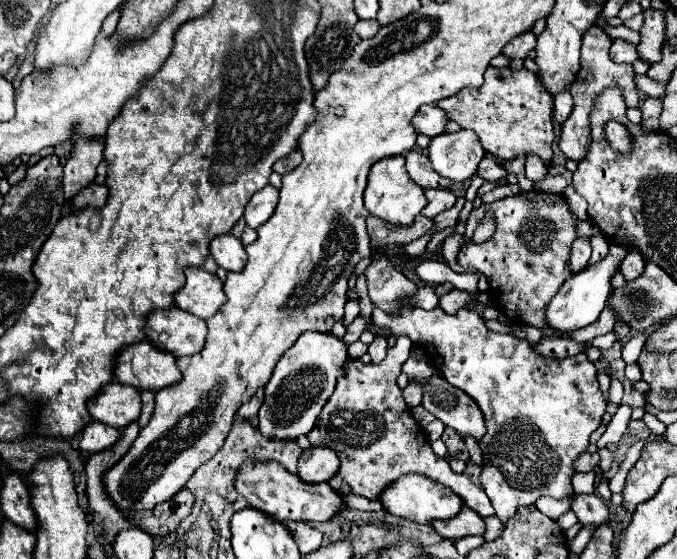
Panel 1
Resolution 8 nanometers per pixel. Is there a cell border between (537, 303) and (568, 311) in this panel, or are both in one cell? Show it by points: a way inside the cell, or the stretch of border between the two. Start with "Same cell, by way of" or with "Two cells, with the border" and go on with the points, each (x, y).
Two cells, with the border (565, 282), (547, 307), (546, 314), (549, 325), (553, 326), (553, 329), (557, 331), (567, 332), (586, 327), (594, 322)

